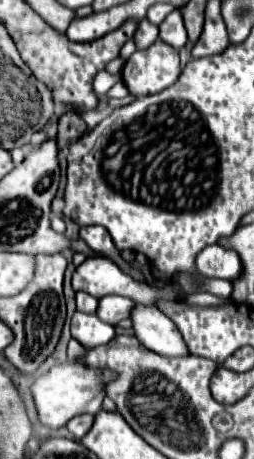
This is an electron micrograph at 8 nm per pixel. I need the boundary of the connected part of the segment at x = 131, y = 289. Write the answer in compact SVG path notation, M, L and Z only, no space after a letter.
M89 257L89 259L85 259L85 261L75 269L75 273L73 273L73 289L75 289L75 291L85 291L85 293L89 293L89 295L93 295L93 297L97 297L97 299L101 299L101 297L105 297L105 295L115 295L115 293L119 293L119 295L131 297L135 303L143 305L155 305L155 301L160 298L174 300L184 296L179 289L175 289L171 284L163 288L157 288L155 284L148 285L147 283L135 281L135 279L131 279L127 273L123 273L111 259L103 259L103 257Z

